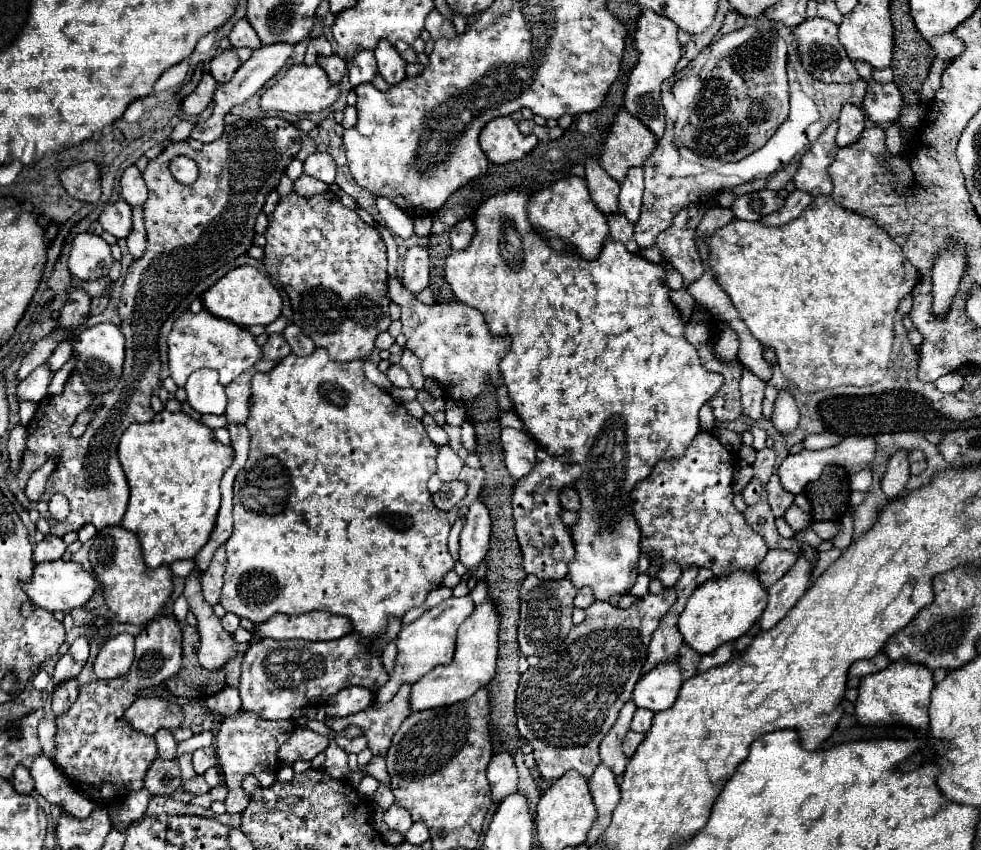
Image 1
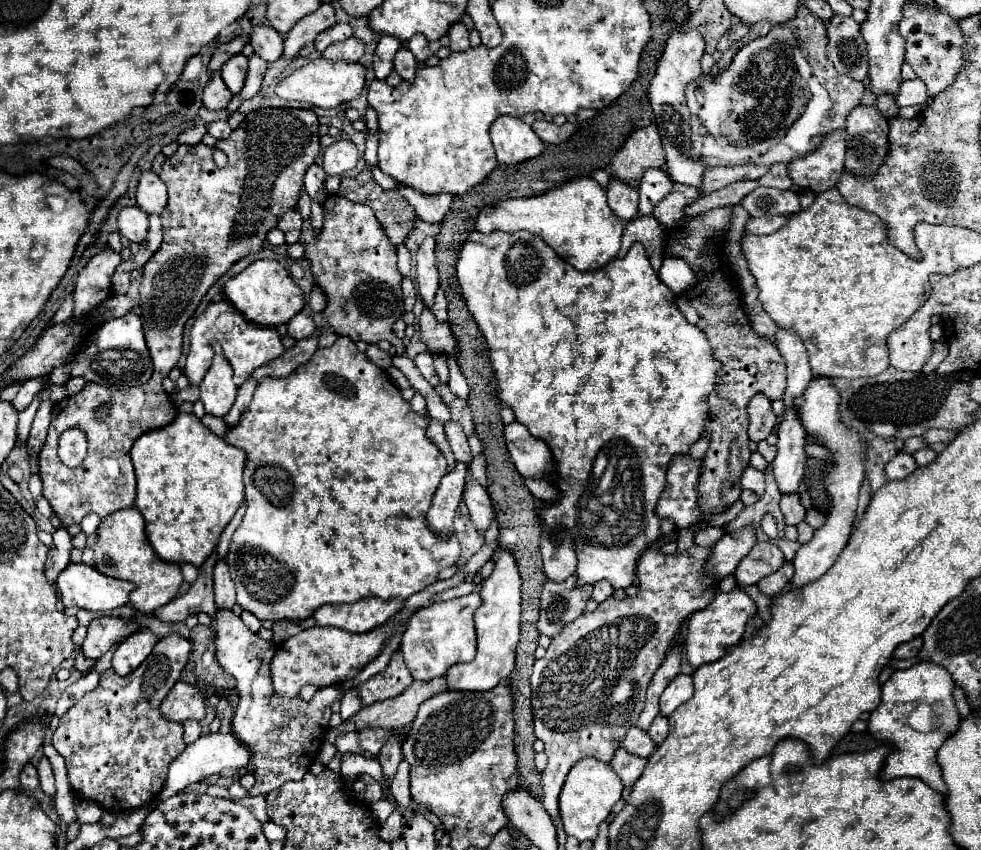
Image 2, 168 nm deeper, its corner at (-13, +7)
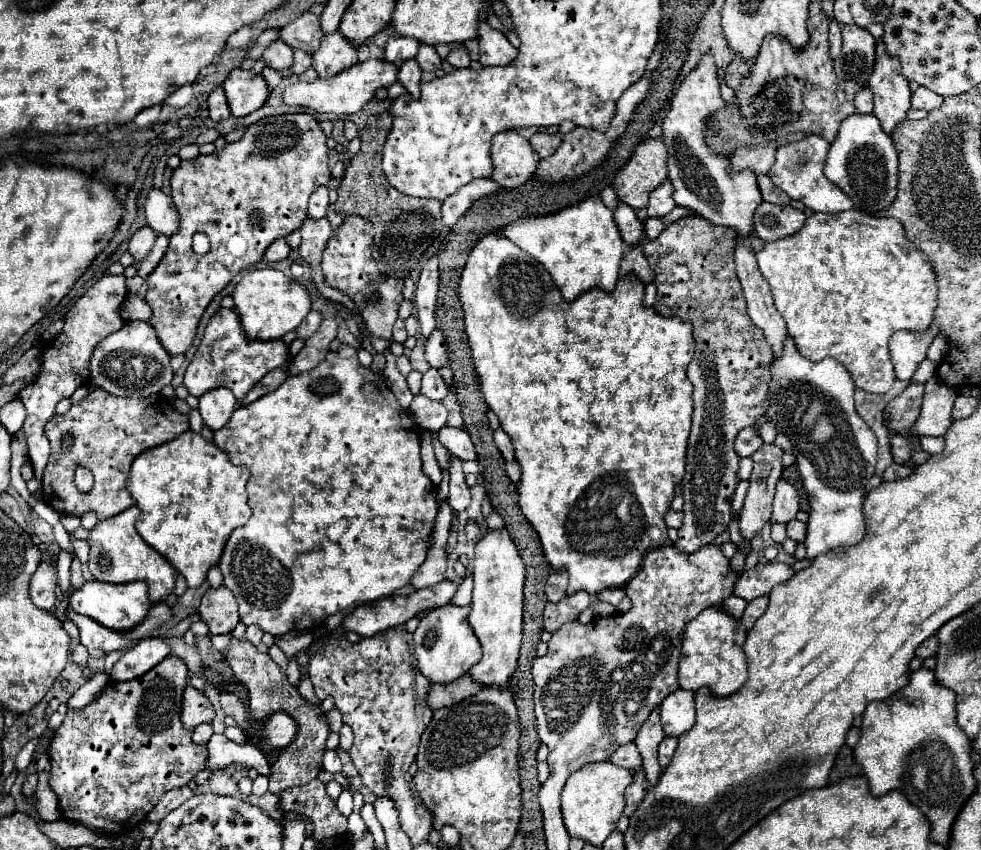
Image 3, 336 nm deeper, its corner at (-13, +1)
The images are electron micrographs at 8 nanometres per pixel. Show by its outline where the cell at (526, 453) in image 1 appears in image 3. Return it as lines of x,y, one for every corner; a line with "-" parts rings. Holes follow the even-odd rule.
496,430
496,432
494,432
494,440
496,440
496,446
498,446
500,454
504,456
504,460
506,460
506,462
514,460
514,450
512,450
514,446
512,446
510,436
504,434
504,430

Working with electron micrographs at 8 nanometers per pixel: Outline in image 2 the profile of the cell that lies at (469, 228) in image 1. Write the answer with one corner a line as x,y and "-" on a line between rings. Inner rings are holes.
588,176
574,178
560,188
554,188
552,192
544,192
532,198
502,200
486,206
480,210
474,226
476,232
482,234
490,234
494,230
528,230
538,234
560,258
582,272
602,268
614,260
620,250
620,236
624,230
624,222
618,220
606,204
606,190

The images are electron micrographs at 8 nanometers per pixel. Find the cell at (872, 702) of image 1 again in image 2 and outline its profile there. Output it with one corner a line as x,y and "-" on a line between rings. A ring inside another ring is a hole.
918,662
906,670
894,670
892,676
884,682
882,686
882,702
878,704
876,710
870,712
867,721
867,731
872,732
876,738
882,738
886,742
892,742
896,746
896,752
886,758
884,768
882,768
882,780
890,780
896,776
914,776
920,780
926,780
926,784
934,790
938,790
942,796
948,794
946,784
942,782
942,772
936,762
936,752
946,740
948,732
954,732
954,726
960,722
960,714
954,706
952,698
952,688
954,680
946,672
946,668
934,664
934,662
-
918,704
930,704
932,710
942,718
940,726
936,726
930,732
918,732
908,724
910,712

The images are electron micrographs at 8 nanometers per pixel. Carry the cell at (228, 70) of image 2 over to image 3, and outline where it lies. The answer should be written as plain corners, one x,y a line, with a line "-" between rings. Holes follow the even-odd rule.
236,68
230,72
228,80
224,82
224,90
230,112
234,116
252,114
254,110
262,108
270,96
270,88
262,78
262,74
244,68

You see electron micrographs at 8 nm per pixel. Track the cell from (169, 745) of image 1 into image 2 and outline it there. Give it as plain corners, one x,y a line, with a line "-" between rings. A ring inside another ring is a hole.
186,720
186,722
182,722
182,726
184,726
184,742
186,744
192,744
194,740
200,738
200,724
198,722

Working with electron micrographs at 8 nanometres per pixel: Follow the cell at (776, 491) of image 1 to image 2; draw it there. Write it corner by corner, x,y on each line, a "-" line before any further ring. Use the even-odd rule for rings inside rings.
800,494
782,496
780,510
782,510
784,518
786,518
786,524
800,524
804,520
804,514
806,514
806,508
800,502

